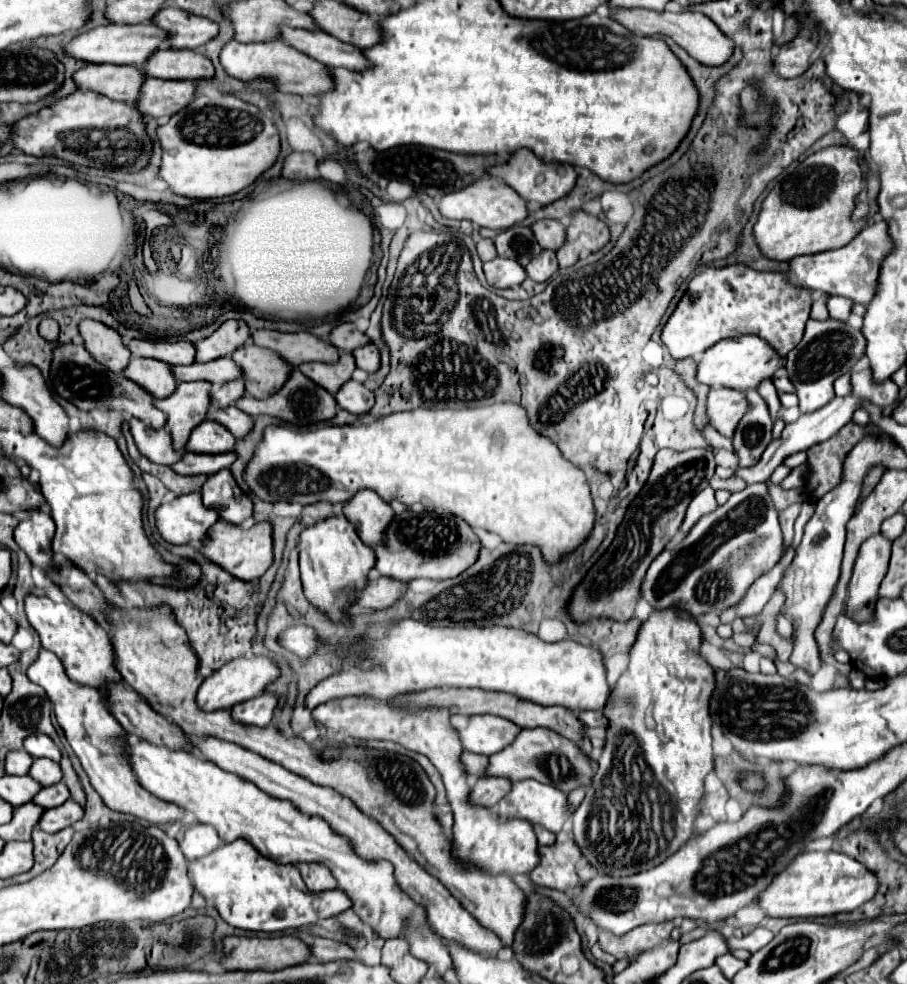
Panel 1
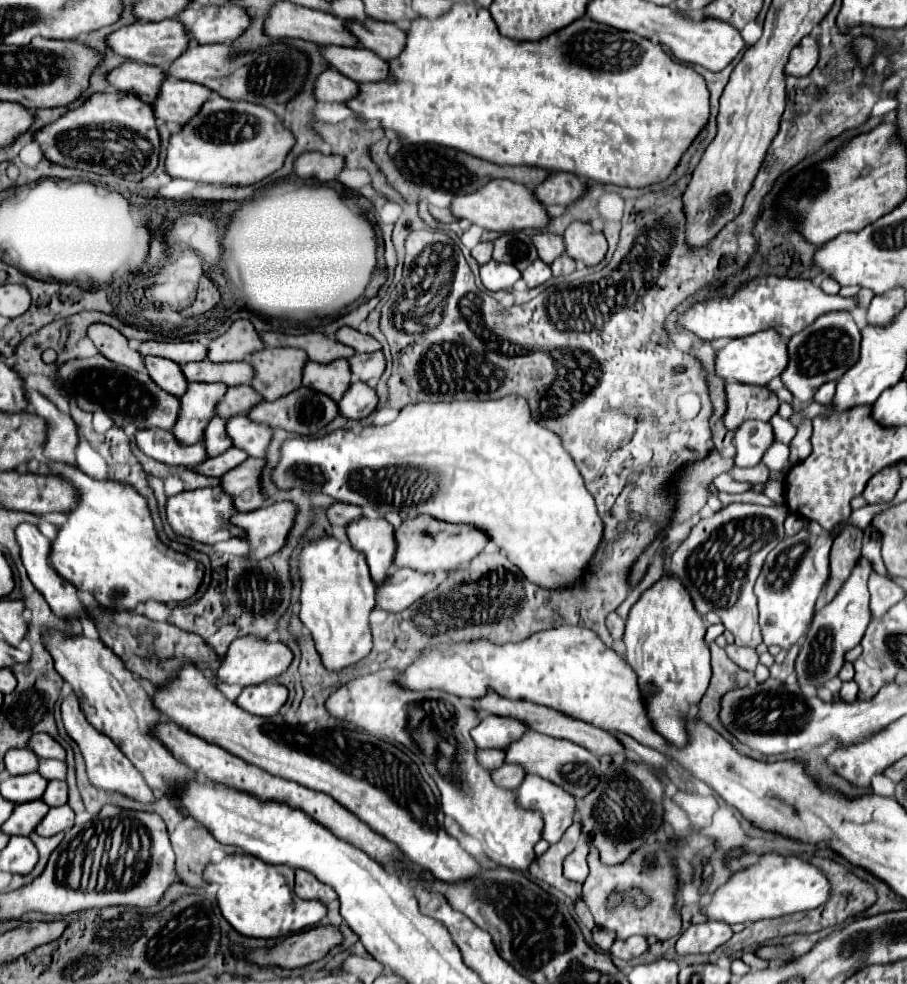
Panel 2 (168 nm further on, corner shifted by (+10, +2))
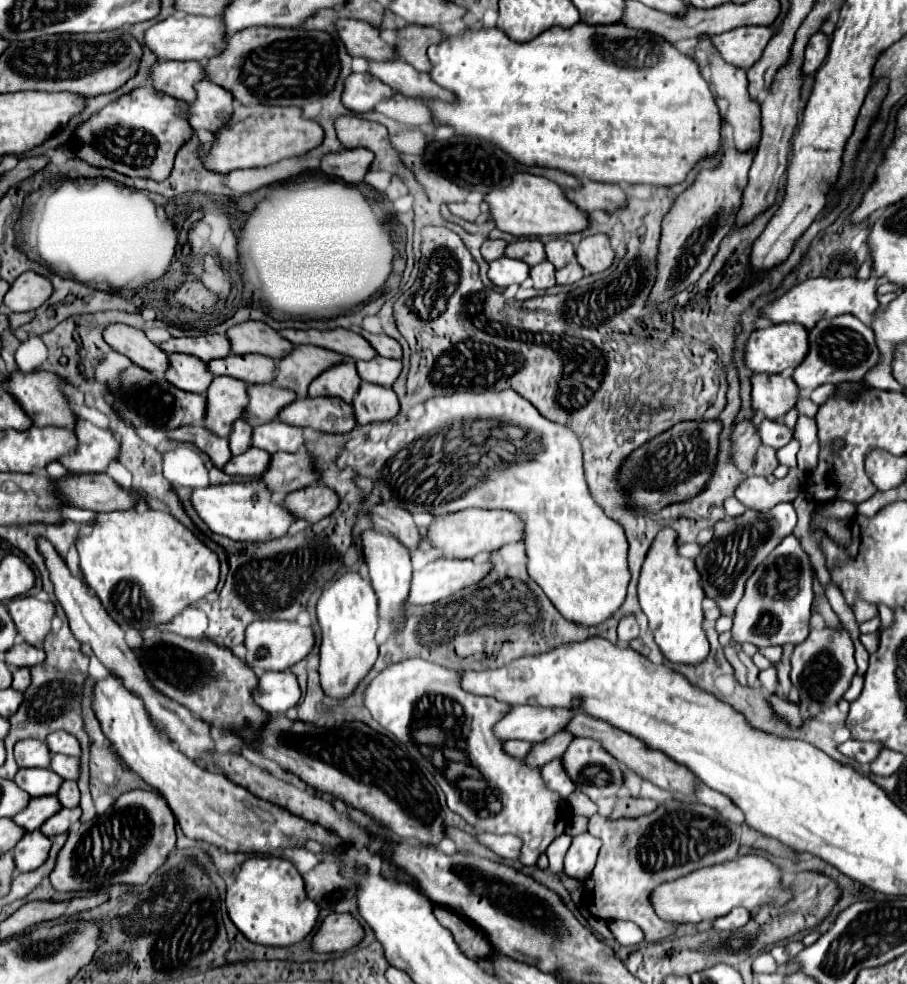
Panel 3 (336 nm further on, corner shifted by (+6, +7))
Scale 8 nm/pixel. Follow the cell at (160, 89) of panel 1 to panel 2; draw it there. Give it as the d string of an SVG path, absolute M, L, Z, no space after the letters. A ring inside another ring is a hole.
M168 78L162 82L156 100L152 102L152 110L156 122L172 123L172 128L181 128L196 110L200 110L200 102L210 96L206 86Z

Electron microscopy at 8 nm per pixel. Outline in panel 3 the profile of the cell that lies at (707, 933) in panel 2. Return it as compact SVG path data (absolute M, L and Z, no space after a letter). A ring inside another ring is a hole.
M738 907L738 909L732 909L728 915L716 919L714 927L716 929L738 929L738 927L746 925L748 919L750 919L750 911L744 907Z

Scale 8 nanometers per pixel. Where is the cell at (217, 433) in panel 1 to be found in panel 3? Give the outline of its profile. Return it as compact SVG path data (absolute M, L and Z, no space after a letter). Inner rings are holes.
M238 419L232 427L232 433L228 437L230 441L230 449L232 449L232 455L240 455L244 453L246 449L250 449L252 445L252 427L244 421L244 419Z

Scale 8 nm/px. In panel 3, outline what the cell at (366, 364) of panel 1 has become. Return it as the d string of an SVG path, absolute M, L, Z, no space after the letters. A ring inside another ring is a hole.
M378 355L372 361L356 361L356 369L362 381L382 385L382 387L392 387L402 371L402 361L384 359Z

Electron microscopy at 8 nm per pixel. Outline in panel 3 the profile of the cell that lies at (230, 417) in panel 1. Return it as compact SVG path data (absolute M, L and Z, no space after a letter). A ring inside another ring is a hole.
M270 421L258 425L254 427L254 435L252 435L252 445L268 453L276 453L276 451L296 453L304 447L304 443L306 443L304 431L300 427L292 427L282 421Z

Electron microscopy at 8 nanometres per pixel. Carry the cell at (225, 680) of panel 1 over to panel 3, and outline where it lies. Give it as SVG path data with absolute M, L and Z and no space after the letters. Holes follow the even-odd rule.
M254 621L246 629L246 663L252 669L286 671L294 663L302 661L314 647L312 627L302 627L296 621Z

